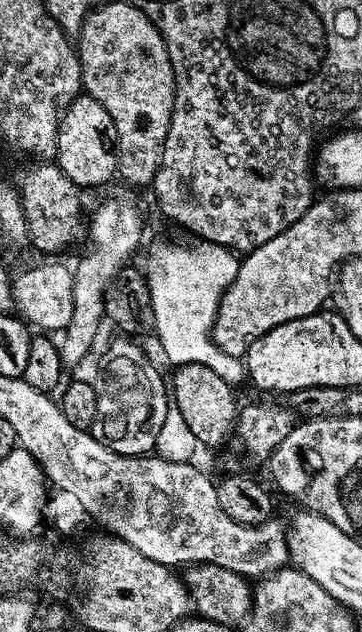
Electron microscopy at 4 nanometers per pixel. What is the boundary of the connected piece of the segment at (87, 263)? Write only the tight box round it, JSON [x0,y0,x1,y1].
[59,197,143,366]

